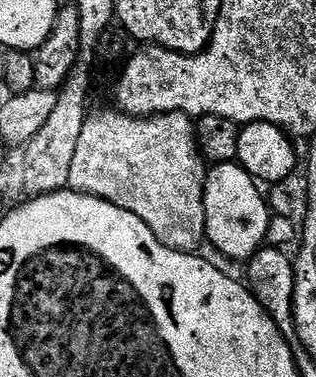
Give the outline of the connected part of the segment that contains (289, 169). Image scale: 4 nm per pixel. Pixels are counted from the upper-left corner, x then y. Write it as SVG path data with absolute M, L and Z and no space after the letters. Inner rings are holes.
M248 122L240 129L237 161L214 163L203 185L205 238L209 246L211 242L212 248L220 250L227 258L247 260L268 241L273 214L255 178L259 182L283 184L295 170L295 150L291 145L292 139L281 126Z

